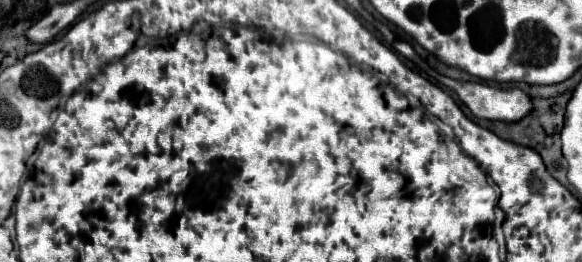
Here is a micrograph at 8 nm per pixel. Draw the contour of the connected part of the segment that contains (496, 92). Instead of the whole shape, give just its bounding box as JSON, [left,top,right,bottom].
[426,65,532,123]

